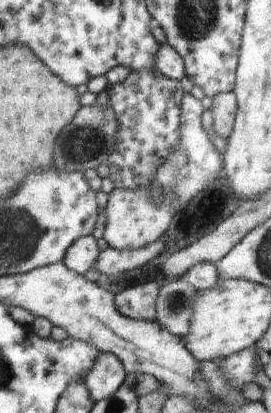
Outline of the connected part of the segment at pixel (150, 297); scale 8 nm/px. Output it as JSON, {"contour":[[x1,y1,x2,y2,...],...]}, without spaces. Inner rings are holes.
{"contour":[[149,281,123,289,114,295,117,310,135,320,156,320,156,300,161,285]]}

